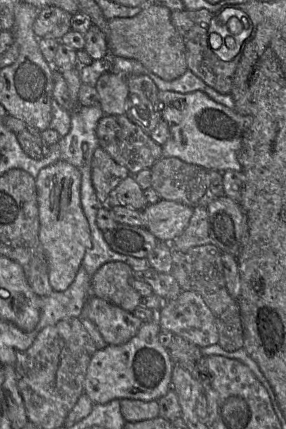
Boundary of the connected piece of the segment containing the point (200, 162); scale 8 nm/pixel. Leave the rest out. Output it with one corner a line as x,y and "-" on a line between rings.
159,91
158,97
162,103
162,120
168,124
170,131
169,139
162,146
162,157
177,157
206,170
241,171
237,154
251,124
250,117
215,102
202,91

